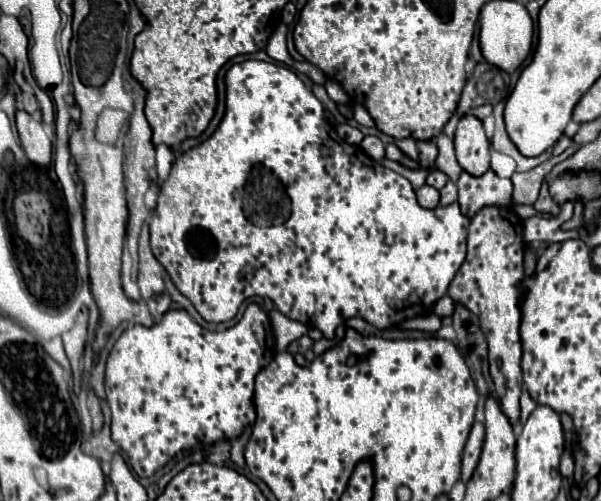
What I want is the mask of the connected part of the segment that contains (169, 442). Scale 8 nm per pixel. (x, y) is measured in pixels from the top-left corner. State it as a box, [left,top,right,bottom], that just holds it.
[105,303,274,477]

